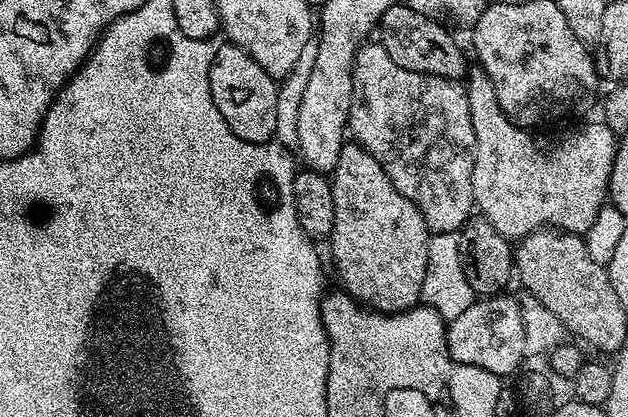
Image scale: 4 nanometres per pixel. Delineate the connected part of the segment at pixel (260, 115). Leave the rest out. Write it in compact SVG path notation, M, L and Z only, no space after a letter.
M230 42L218 45L208 69L208 88L219 114L235 136L247 143L263 143L275 136L277 87L276 79L237 45Z

